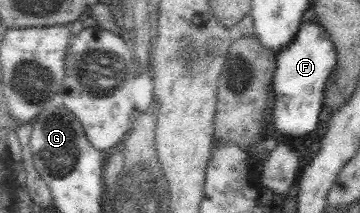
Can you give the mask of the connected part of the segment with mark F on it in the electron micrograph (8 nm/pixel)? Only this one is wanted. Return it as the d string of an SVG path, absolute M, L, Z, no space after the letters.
M313 19L308 24L304 22L295 39L276 53L275 63L273 90L276 93L276 98L274 107L269 111L269 120L279 133L294 138L316 130L321 115L327 110L325 91L328 81L333 79L333 70L335 69L335 53L331 36L323 26L320 26Z

